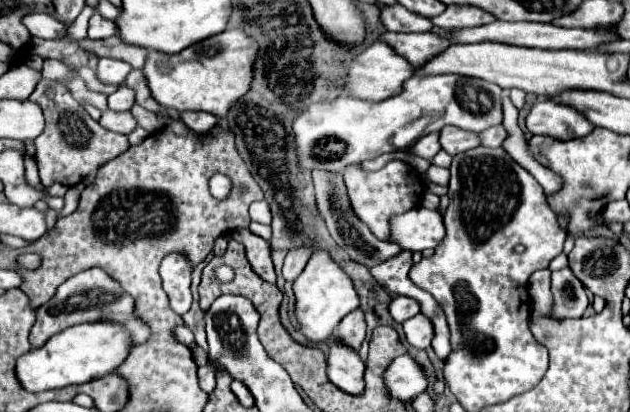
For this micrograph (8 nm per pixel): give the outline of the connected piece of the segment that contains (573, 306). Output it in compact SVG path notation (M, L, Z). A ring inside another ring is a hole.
M565 268L551 274L551 292L557 318L581 318L587 308L587 294L575 274Z

